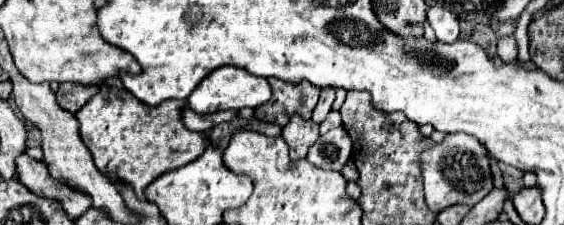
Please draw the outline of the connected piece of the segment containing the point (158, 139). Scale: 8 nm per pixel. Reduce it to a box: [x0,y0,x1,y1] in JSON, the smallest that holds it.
[75,86,209,198]

